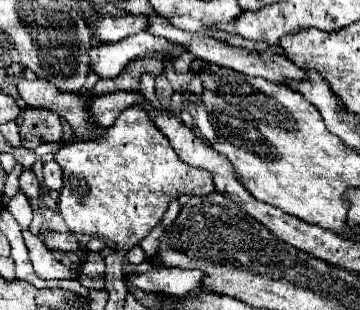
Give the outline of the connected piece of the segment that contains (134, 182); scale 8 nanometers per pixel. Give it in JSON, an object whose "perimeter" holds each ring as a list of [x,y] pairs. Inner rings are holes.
{"perimeter":[[[141,108],[121,112],[99,140],[65,144],[55,154],[55,162],[63,170],[59,208],[69,230],[109,238],[123,252],[139,244],[159,224],[171,198],[189,192],[205,196],[215,190],[209,172],[189,168]]]}

